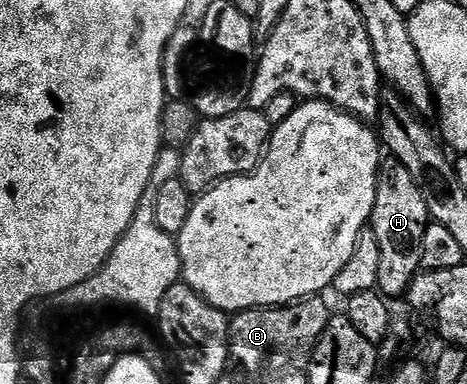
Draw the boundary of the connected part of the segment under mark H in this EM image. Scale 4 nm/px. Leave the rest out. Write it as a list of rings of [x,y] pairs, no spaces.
[[[391,157],[380,164],[380,172],[376,175],[376,200],[370,220],[370,230],[378,237],[378,281],[376,286],[381,295],[393,297],[403,296],[413,279],[421,270],[422,237],[430,222],[426,209],[426,197],[422,197],[422,189],[410,177],[406,165]]]

